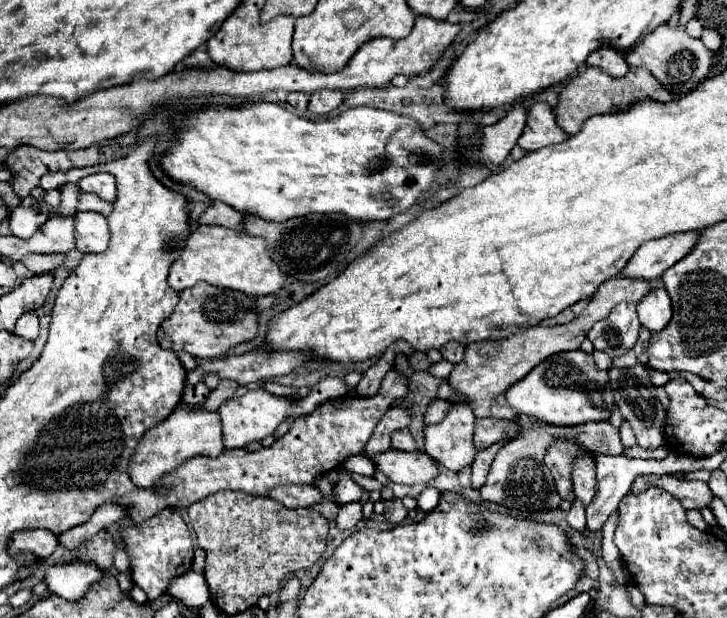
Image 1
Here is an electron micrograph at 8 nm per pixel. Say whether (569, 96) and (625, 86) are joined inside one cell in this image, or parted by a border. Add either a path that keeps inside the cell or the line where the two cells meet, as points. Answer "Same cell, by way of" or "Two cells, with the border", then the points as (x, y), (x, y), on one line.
Same cell, by way of (597, 87)

